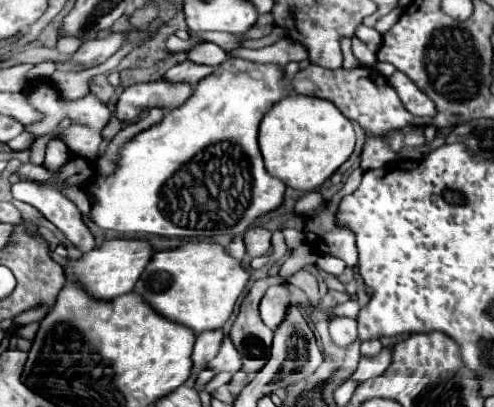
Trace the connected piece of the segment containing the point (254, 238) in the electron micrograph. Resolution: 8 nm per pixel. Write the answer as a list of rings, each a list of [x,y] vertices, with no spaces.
[[[249,228],[243,234],[243,242],[249,256],[263,256],[271,248],[271,232],[265,228]]]

